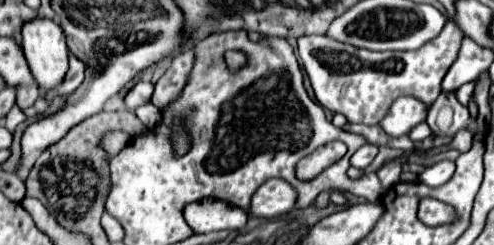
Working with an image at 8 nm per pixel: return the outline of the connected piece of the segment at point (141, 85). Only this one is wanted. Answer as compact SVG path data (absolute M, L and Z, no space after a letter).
M139 81L125 97L125 105L129 111L135 111L137 107L145 105L151 101L151 95L153 95L153 83L151 81Z

